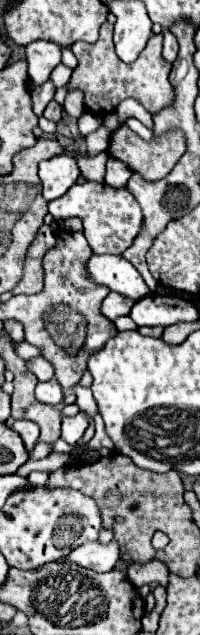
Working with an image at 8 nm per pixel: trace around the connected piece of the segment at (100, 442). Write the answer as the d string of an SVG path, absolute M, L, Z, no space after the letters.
M100 414L94 416L94 424L96 424L96 434L94 438L88 442L88 448L90 450L98 450L98 448L108 448L108 450L114 450L114 442L108 438L108 434L104 432L104 422L100 418Z

